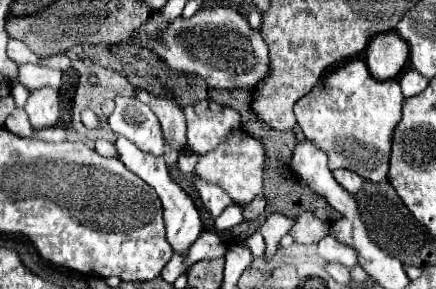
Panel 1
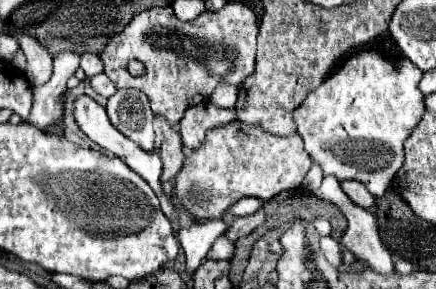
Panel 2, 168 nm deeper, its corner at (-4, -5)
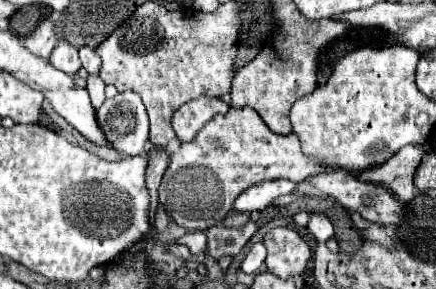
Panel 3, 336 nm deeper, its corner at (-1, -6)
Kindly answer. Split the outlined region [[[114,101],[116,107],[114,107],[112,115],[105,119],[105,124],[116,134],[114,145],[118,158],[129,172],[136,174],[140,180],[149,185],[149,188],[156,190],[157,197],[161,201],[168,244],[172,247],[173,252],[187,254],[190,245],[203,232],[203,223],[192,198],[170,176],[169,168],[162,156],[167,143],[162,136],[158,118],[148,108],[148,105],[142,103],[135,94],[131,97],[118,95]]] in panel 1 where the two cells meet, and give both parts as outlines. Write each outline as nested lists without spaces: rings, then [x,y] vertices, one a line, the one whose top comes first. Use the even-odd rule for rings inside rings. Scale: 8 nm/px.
[[[135,94],[131,97],[118,95],[114,98],[115,105],[112,115],[105,119],[105,124],[110,127],[115,134],[124,136],[135,143],[140,150],[146,153],[152,153],[154,156],[162,156],[166,147],[164,137],[162,136],[162,128],[158,118],[148,108],[148,105],[142,103]]]
[[[116,134],[115,137],[114,145],[120,161],[124,163],[129,172],[136,174],[140,180],[148,184],[149,188],[154,188],[157,197],[160,198],[168,244],[172,247],[173,252],[187,254],[190,245],[204,230],[196,204],[192,202],[192,198],[183,191],[182,187],[174,182],[163,156],[154,156],[152,153],[140,150],[135,143],[124,136]]]

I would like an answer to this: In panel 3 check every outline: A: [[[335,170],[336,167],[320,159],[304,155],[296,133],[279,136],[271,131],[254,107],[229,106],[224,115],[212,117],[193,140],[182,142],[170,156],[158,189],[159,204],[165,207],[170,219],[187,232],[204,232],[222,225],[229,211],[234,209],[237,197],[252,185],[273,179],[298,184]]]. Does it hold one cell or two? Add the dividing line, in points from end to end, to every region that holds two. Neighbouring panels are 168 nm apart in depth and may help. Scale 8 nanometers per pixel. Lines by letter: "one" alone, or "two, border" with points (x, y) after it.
A: one

